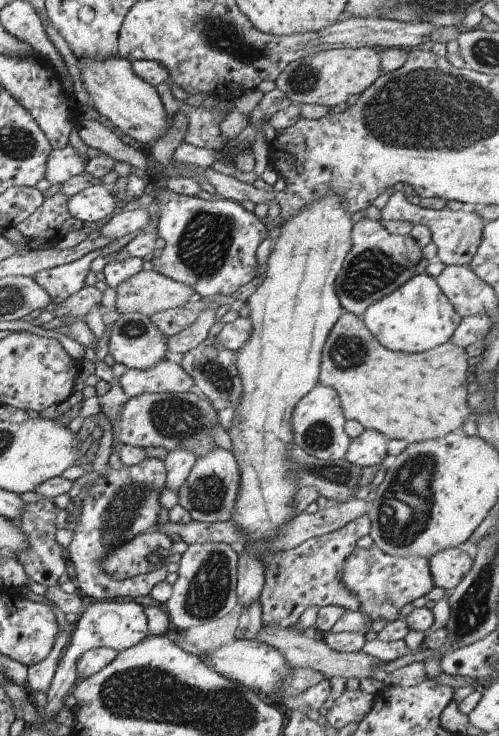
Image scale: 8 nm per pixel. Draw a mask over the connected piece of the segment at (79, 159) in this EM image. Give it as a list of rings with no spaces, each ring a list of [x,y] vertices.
[[[71,145],[52,149],[46,161],[45,178],[51,184],[63,184],[72,177],[78,178],[84,174],[87,160]]]

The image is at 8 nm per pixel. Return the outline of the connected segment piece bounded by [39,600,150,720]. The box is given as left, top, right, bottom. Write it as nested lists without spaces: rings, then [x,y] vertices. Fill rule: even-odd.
[[[97,600],[88,604],[86,610],[79,615],[78,620],[74,623],[74,632],[72,633],[70,643],[63,652],[64,656],[57,665],[57,670],[52,680],[50,690],[48,690],[46,706],[39,710],[40,720],[42,718],[52,718],[58,710],[65,708],[64,702],[70,695],[75,684],[78,682],[76,664],[84,652],[92,648],[110,647],[120,652],[123,649],[131,648],[139,644],[150,635],[148,622],[144,607],[132,600],[126,602],[116,602],[116,600]]]

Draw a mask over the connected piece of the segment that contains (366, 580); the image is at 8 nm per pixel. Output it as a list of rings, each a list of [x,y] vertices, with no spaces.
[[[375,543],[371,550],[356,547],[343,567],[342,582],[352,594],[356,594],[356,599],[360,602],[360,611],[370,616],[372,621],[382,618],[390,623],[401,619],[400,610],[406,604],[420,600],[436,587],[428,559],[418,556],[396,558],[381,552]]]

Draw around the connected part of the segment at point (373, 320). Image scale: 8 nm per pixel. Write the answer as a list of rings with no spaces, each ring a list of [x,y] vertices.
[[[427,273],[418,274],[383,300],[368,306],[361,315],[367,330],[385,348],[408,354],[432,350],[451,341],[461,317],[450,300]]]

